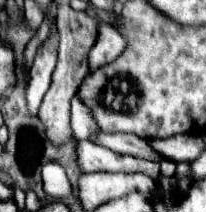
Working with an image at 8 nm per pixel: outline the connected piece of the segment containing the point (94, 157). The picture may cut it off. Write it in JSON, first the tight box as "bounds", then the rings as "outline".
{"bounds":[76,140,160,178],"outline":[[[90,140],[78,142],[76,150],[78,150],[78,166],[82,168],[82,172],[140,172],[150,178],[160,176],[158,162],[124,156]]]}

